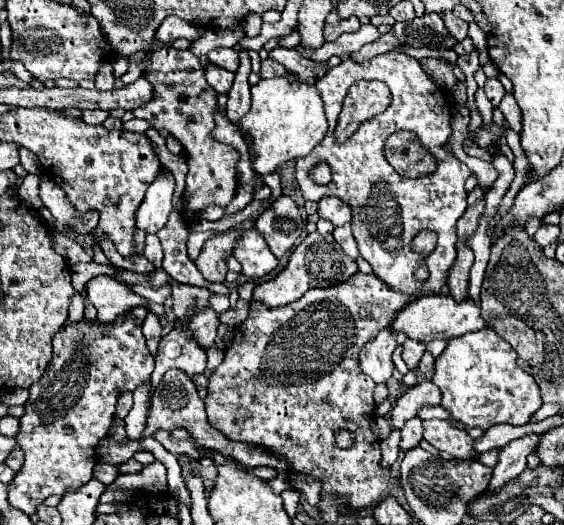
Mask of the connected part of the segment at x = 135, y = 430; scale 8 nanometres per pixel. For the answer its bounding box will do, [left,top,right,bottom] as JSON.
[124,383,150,441]

